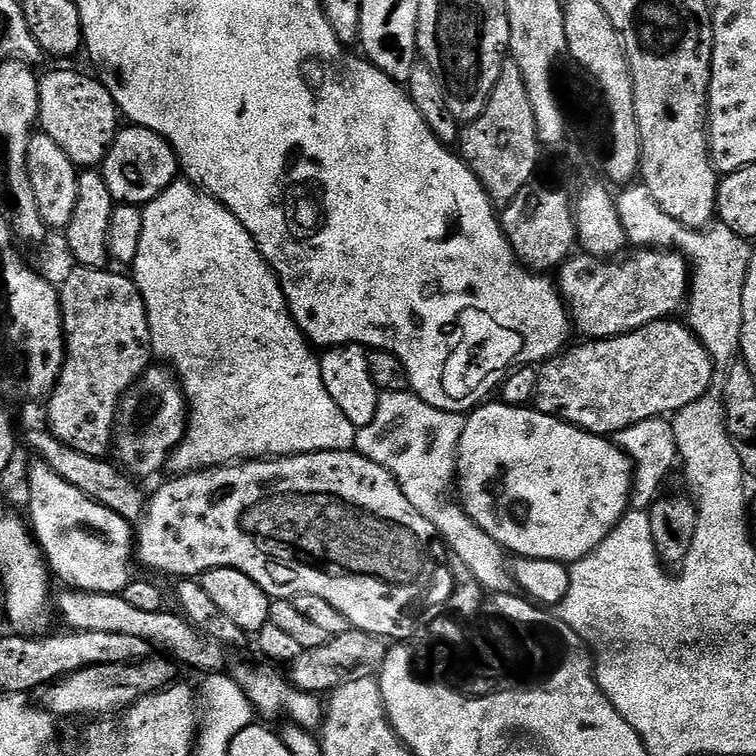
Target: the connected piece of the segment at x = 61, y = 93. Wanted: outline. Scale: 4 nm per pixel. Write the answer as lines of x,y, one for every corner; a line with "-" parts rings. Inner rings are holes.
48,72
40,76
40,118
39,127
43,135
54,138
62,150
71,158
73,164
80,170
92,170
103,165
110,146
116,140
116,134
122,120
114,98
100,83
95,75
83,76
80,72

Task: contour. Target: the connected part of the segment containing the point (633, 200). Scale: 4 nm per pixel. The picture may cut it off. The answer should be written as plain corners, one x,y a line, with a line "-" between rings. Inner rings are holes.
636,182
616,196
618,218
622,218
622,230
628,244
636,248
660,248
660,240
668,240
667,247
679,252
690,265
690,287
686,301
686,323
702,342
717,369
727,370
740,356
742,342
742,294
746,286
746,274
754,258
753,245
744,237
734,234
722,223
716,222
701,230
687,228
682,222
670,218
662,206
650,198
650,190

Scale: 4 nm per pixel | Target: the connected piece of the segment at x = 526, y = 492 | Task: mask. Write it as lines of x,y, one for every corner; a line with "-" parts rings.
485,402
478,408
473,408
467,413
464,421
464,429
460,435
460,444
456,447
456,474
455,483
460,483
459,503
464,513
472,519
494,542
509,553
514,552
517,557
526,559
556,560
558,563
571,566
577,560
586,558
600,545
614,530
614,526
629,511
633,488
633,465
626,453
613,443
609,437
596,436
584,428
577,428
574,424
567,424
565,420
559,420
553,416
547,416
537,412
535,407
525,406
515,408
503,402

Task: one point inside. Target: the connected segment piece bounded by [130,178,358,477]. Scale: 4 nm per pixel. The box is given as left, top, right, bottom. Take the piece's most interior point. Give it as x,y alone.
218,317

